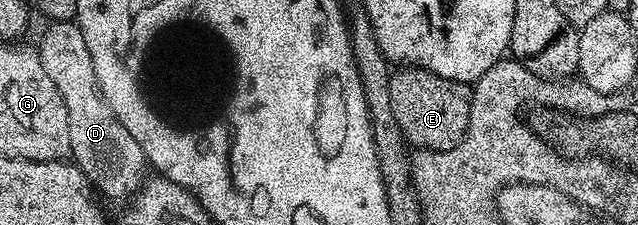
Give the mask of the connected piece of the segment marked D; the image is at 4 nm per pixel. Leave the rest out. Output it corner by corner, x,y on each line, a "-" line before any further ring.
51,21
49,25
42,39
36,42
36,49
40,64
44,64
44,72
48,72
48,77
52,84
56,84
64,100
64,108
68,108
72,161
82,169
84,176
103,199
133,199
142,189
147,173
145,170
148,170
144,152
140,144
136,144
132,132
120,124
112,108
102,98
96,68
92,68
92,56
88,52
88,44
84,44
84,32
78,27
77,21

